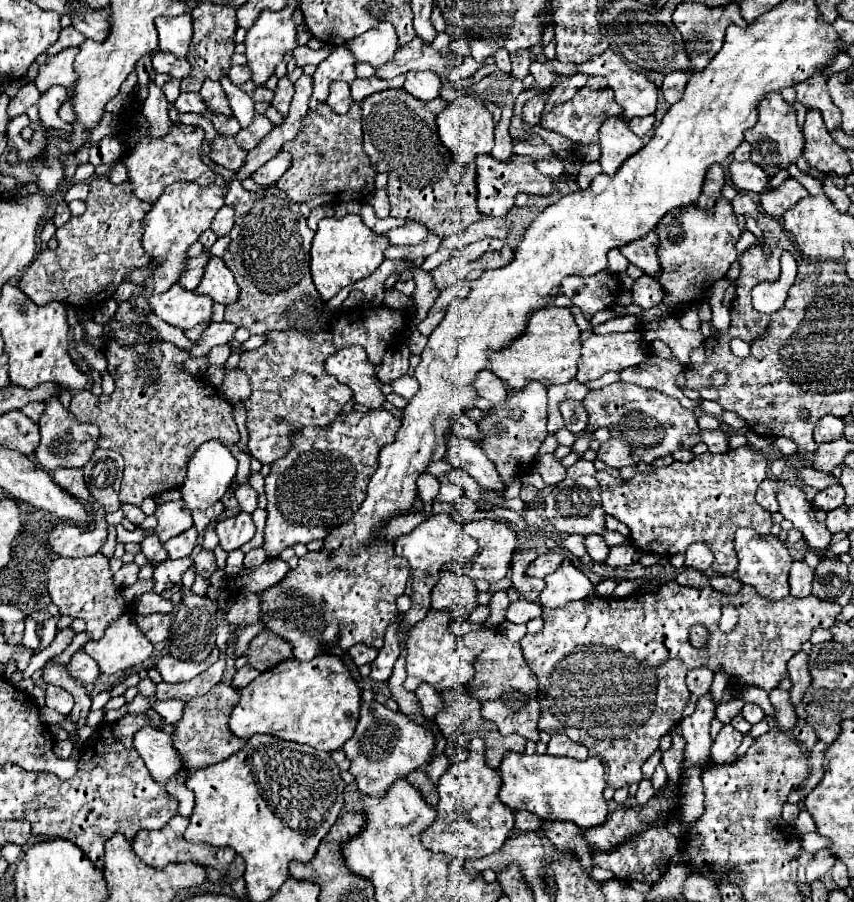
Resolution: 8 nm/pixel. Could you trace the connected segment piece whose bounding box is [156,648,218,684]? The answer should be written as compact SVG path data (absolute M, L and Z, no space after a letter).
M214 648L212 656L208 658L206 664L182 662L182 660L172 658L172 656L164 656L164 658L156 664L156 668L158 668L158 672L162 674L162 680L164 680L164 682L178 684L178 682L188 682L188 680L196 678L196 676L202 674L206 668L210 668L216 660L218 660L218 648Z

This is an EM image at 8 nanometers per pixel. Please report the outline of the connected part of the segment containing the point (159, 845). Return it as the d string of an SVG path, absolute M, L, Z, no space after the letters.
M176 815L160 830L140 830L138 836L132 840L134 854L140 856L148 866L154 866L154 868L164 868L166 864L176 864L176 862L194 862L194 864L212 866L218 870L226 868L234 860L236 852L232 848L216 848L216 846L208 846L208 844L186 842L184 832L189 823L188 817Z

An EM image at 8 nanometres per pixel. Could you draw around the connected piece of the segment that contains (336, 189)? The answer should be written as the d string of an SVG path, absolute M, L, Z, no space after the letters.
M326 102L320 104L316 112L304 116L298 136L284 144L284 150L292 154L292 166L276 188L290 200L316 208L322 204L342 204L352 200L366 202L376 190L374 180L378 172L362 148L362 114L358 102L354 102L344 116L330 110Z

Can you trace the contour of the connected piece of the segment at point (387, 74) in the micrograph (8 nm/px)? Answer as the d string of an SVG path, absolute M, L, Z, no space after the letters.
M414 38L410 44L400 46L400 48L396 50L394 58L392 58L388 64L384 64L384 68L376 68L376 76L388 80L388 78L394 78L394 76L398 76L398 74L406 74L408 70L432 70L432 72L436 72L438 76L442 76L442 74L446 74L446 62L448 62L452 56L454 56L454 54L450 54L448 58L442 58L432 46L424 44L420 38Z

